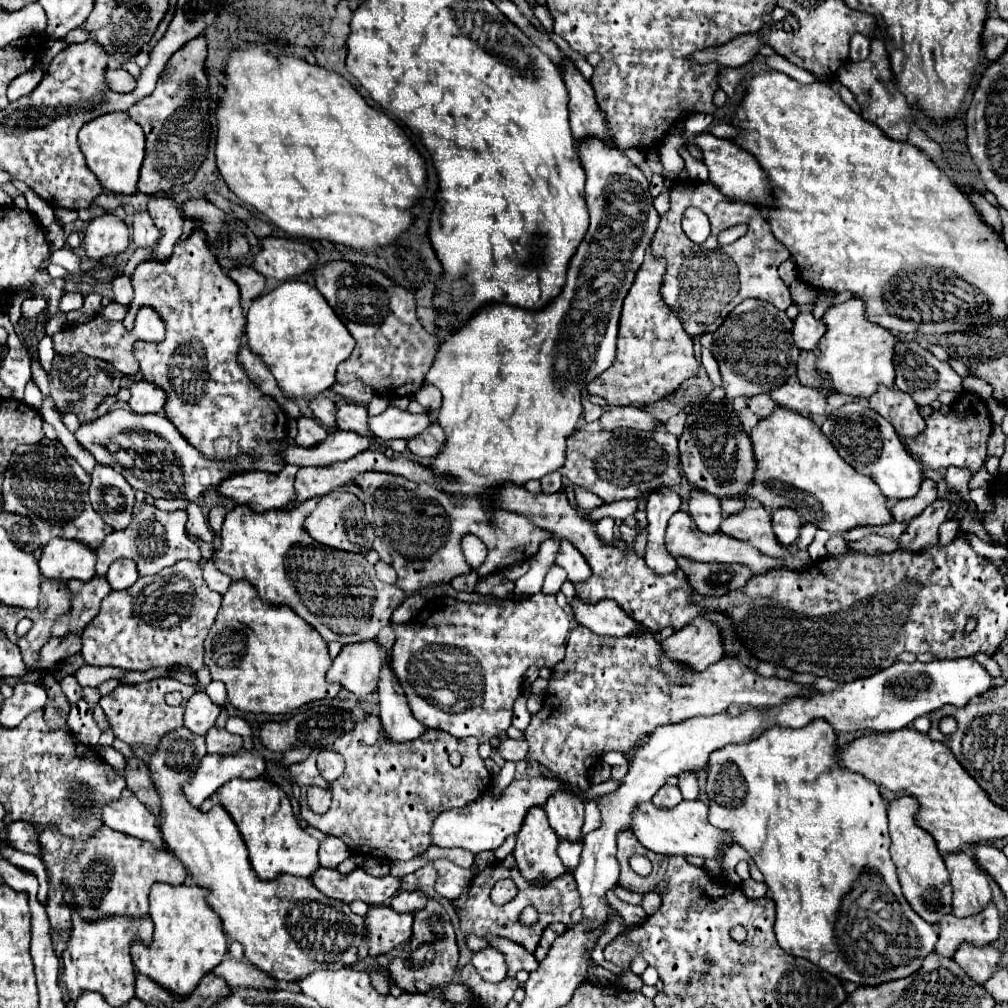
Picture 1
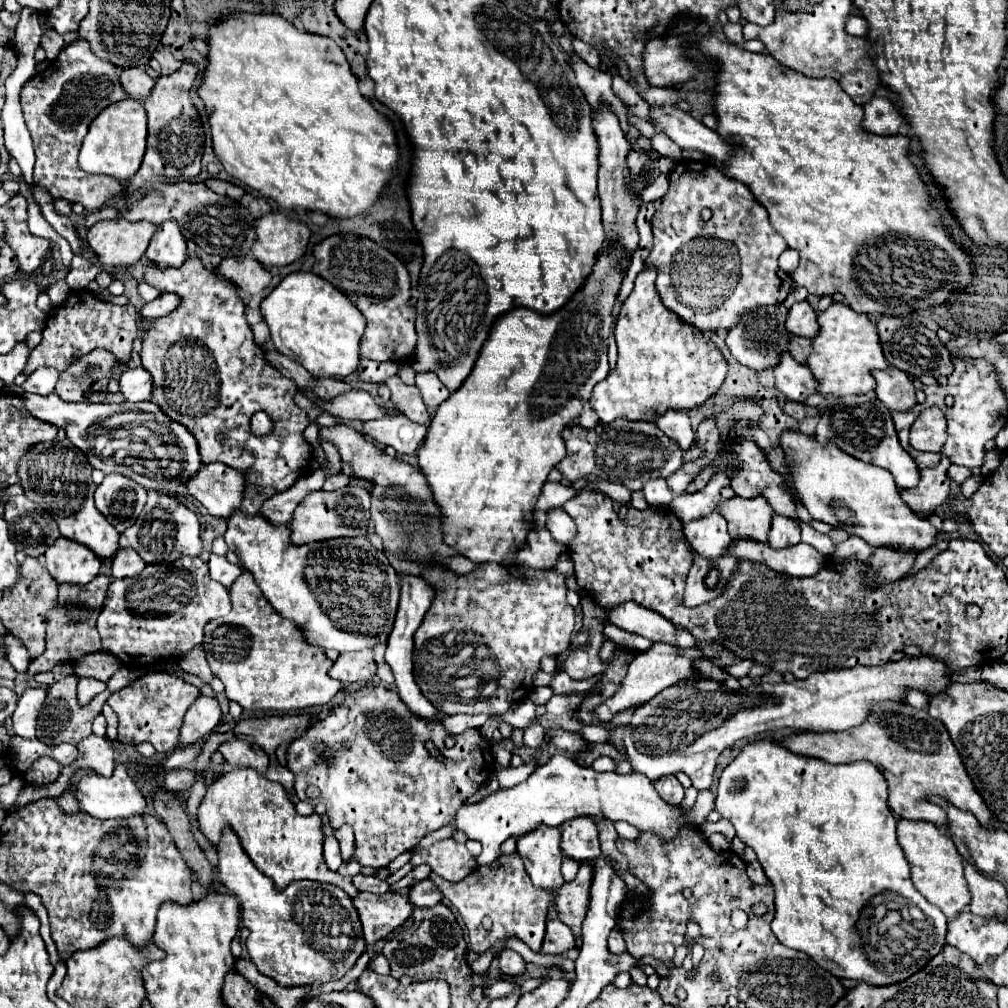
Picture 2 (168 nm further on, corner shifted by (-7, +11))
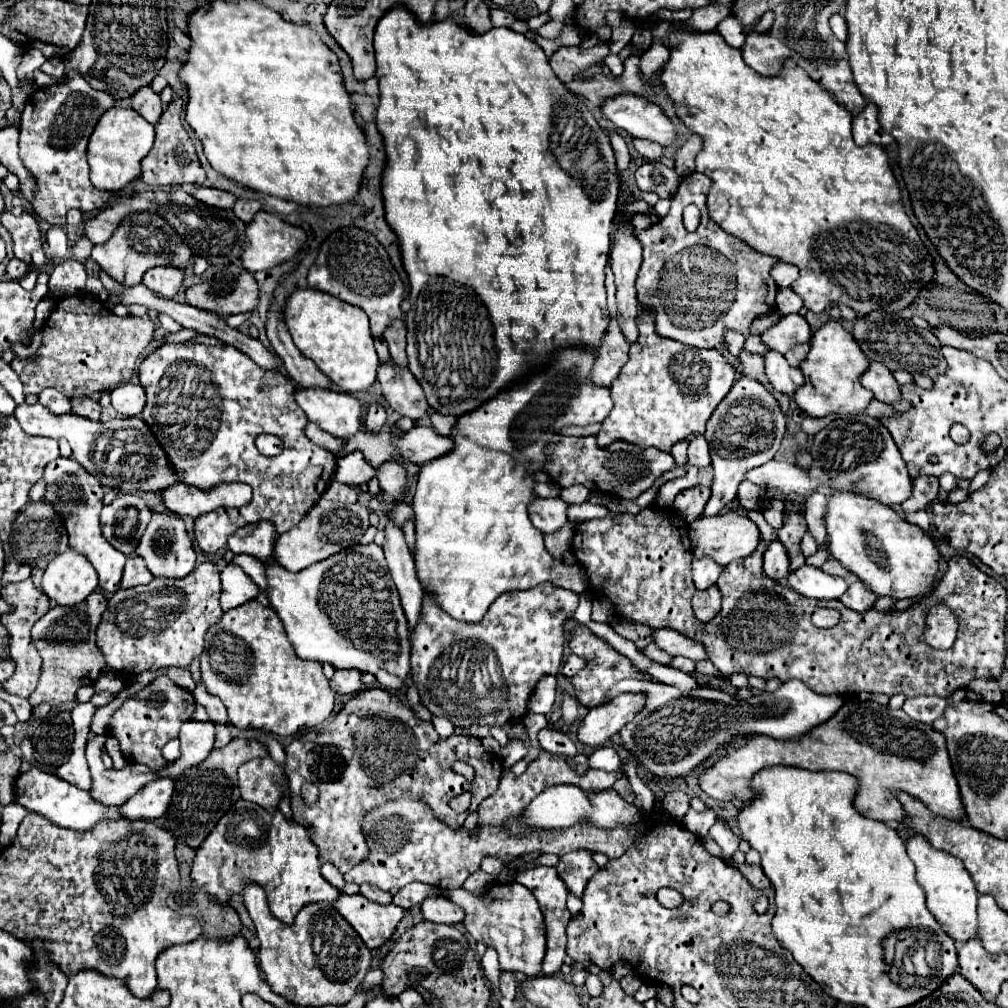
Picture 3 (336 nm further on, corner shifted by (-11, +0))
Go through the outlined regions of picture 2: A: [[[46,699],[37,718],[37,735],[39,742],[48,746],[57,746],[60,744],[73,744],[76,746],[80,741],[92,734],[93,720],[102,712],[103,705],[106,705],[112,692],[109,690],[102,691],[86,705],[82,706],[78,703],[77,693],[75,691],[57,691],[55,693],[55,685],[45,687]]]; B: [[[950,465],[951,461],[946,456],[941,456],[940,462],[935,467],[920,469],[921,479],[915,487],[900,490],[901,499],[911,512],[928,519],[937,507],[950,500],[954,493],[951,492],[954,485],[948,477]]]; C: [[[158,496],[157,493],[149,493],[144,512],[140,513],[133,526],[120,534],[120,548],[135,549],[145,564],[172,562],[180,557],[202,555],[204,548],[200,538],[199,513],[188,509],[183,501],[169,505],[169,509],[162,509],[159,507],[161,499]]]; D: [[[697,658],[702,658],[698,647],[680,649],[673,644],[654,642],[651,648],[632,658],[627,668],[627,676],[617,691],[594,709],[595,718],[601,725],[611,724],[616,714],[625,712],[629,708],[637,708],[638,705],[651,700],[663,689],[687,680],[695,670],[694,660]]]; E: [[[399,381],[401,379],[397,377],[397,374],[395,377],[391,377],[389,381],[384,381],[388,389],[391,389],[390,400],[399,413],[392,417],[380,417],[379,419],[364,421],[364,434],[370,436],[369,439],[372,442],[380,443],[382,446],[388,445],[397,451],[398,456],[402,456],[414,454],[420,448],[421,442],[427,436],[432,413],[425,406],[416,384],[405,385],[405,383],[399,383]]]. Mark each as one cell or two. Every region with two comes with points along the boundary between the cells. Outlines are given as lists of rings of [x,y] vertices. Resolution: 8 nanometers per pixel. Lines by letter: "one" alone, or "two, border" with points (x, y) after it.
A: one
B: one
C: one
D: one
E: two, border (399, 413), (405, 414), (415, 422), (427, 426)

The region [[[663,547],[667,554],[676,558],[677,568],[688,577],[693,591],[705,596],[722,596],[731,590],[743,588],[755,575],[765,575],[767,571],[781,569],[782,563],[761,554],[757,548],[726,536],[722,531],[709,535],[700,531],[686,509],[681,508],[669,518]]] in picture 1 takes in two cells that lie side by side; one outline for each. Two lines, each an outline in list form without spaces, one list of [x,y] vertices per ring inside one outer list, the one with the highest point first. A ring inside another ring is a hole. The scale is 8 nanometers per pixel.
[[[684,508],[669,518],[663,537],[663,547],[667,550],[667,554],[675,558],[687,557],[689,560],[703,563],[745,564],[745,567],[750,568],[750,571],[755,575],[765,575],[767,571],[782,568],[782,563],[777,563],[773,558],[764,556],[751,544],[726,536],[722,531],[713,532],[712,535],[700,531],[693,518]]]
[[[677,557],[677,568],[688,577],[693,591],[705,596],[722,596],[731,590],[743,588],[754,573],[745,564],[703,563],[689,560],[687,557]]]

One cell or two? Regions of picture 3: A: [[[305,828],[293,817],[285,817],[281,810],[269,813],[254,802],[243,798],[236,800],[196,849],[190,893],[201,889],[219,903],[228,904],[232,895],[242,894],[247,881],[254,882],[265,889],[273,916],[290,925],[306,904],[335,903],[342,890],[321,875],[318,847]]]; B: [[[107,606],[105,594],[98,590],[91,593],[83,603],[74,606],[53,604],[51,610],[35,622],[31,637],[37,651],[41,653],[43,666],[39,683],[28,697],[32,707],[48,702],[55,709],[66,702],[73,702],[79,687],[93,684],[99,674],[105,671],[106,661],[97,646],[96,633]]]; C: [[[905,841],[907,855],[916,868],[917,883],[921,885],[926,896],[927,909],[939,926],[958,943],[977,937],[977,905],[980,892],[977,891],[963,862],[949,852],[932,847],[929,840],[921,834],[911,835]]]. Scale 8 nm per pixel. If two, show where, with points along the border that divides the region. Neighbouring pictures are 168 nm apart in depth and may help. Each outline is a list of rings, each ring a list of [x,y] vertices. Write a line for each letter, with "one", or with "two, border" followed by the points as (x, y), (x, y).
A: one
B: one
C: one

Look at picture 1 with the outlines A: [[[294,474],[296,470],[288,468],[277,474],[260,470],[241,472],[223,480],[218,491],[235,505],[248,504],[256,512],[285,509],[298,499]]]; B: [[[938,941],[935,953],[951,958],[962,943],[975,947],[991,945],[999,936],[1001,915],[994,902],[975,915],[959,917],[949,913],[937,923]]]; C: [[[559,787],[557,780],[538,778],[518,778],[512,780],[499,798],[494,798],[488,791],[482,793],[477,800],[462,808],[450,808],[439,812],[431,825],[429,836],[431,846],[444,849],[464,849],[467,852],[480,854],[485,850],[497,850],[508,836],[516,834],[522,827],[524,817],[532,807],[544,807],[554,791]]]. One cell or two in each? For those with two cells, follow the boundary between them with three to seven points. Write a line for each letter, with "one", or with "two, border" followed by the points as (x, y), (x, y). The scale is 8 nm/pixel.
A: one
B: one
C: one

